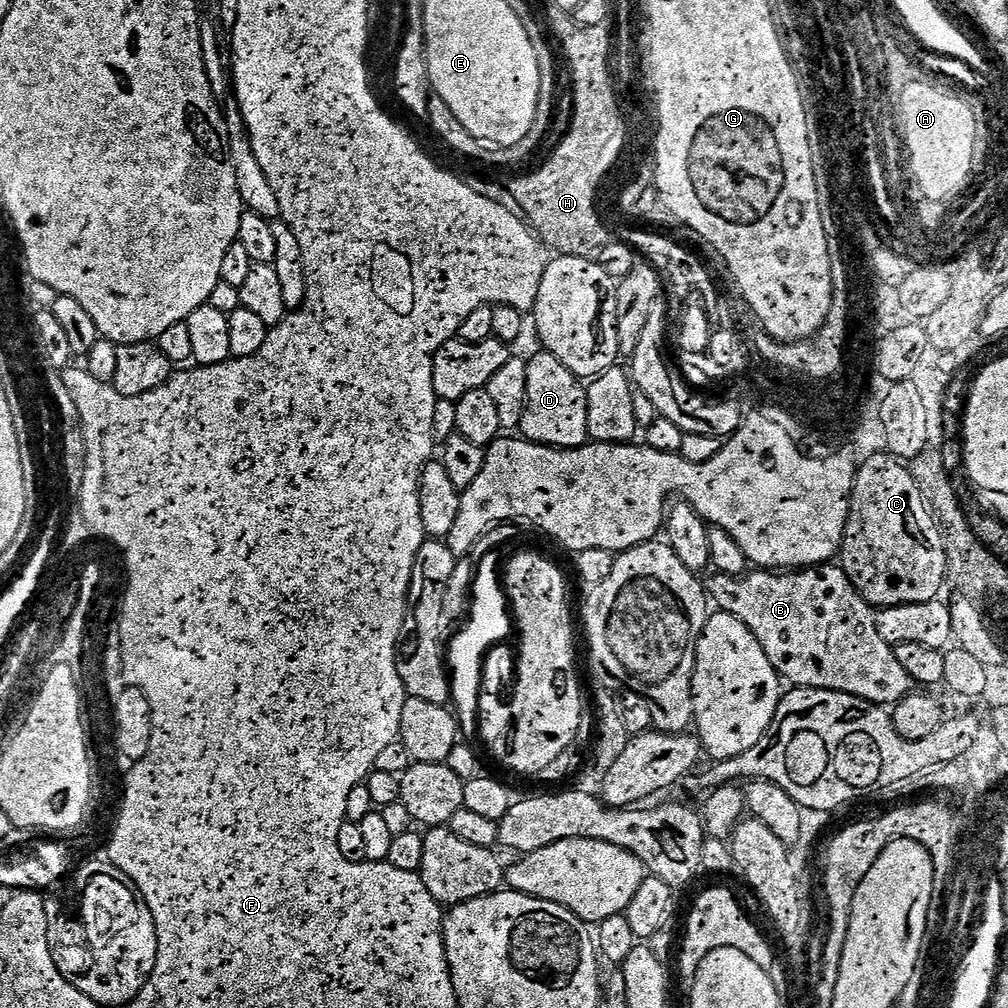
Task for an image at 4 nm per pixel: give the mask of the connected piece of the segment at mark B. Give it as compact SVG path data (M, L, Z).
M829 562L799 570L752 570L743 576L713 575L706 591L719 611L738 618L758 638L766 658L774 666L781 681L798 688L825 688L845 692L872 704L895 706L909 695L910 681L902 662L898 662L893 645L878 634L873 605L861 596L843 567Z

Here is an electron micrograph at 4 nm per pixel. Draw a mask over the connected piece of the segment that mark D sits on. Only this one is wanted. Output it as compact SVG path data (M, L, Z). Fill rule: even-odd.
M540 350L537 356L527 357L526 370L526 410L522 414L518 432L523 439L531 440L534 444L544 444L547 448L580 448L589 443L588 434L588 389L582 383L581 377L566 370L554 354Z

